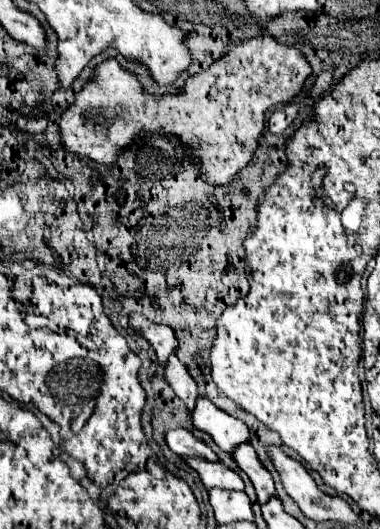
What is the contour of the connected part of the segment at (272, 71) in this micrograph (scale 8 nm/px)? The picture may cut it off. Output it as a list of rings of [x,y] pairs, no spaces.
[[[267,32],[243,44],[229,44],[227,56],[213,62],[207,72],[189,78],[183,94],[163,98],[145,94],[139,80],[111,58],[95,68],[95,80],[61,114],[61,148],[111,166],[125,148],[147,132],[163,132],[179,138],[187,148],[185,156],[197,164],[205,182],[223,186],[249,164],[259,148],[265,110],[279,102],[291,102],[309,76],[311,66],[305,56],[293,46],[277,44]]]

